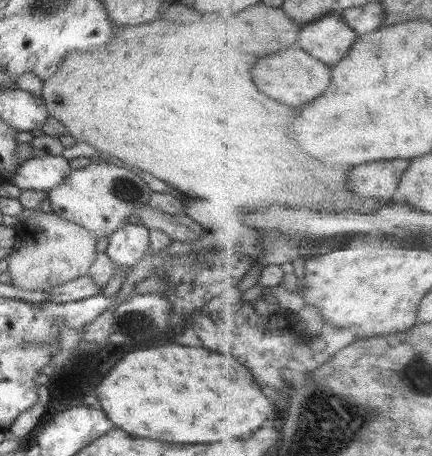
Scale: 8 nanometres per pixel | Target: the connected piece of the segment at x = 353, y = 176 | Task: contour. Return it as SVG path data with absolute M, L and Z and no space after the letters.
M386 159L358 165L350 168L348 187L373 202L378 197L397 198L402 176L408 172L410 166L412 159Z

